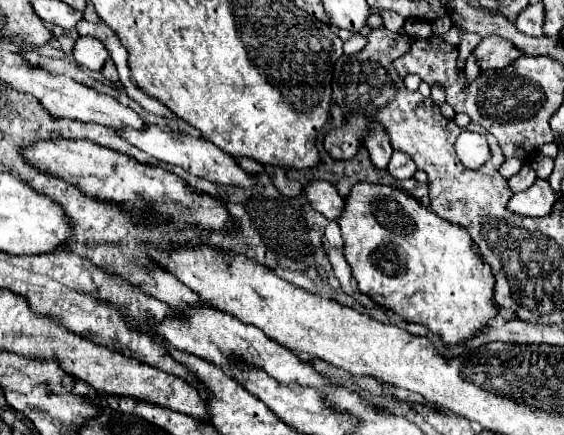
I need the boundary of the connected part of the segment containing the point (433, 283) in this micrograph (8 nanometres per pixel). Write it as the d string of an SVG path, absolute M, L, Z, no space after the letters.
M354 185L344 201L338 225L344 239L344 257L352 267L358 289L378 305L392 309L402 319L422 323L436 331L446 345L472 339L480 329L486 327L488 319L496 315L498 305L494 303L494 275L490 265L480 257L470 235L462 227L434 215L432 209L424 207L396 185Z

